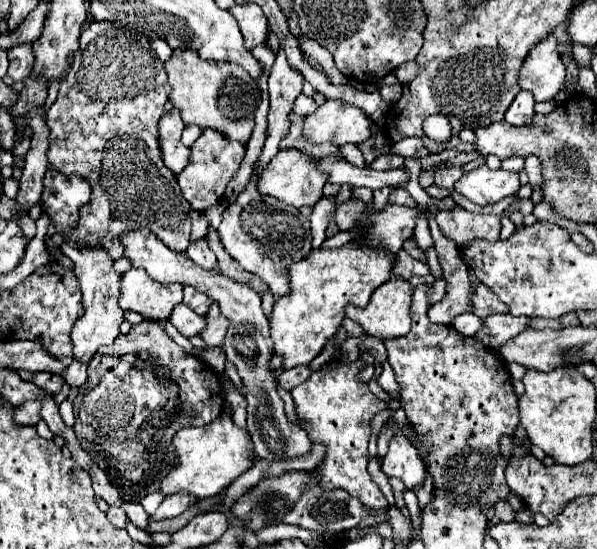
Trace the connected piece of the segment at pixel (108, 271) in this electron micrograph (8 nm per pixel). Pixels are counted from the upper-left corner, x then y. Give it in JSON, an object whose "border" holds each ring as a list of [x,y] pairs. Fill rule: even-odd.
{"border":[[[64,241],[60,251],[72,259],[74,275],[80,281],[82,289],[82,305],[84,315],[72,327],[72,343],[74,355],[82,363],[90,363],[98,347],[112,345],[114,339],[120,335],[120,325],[124,321],[124,309],[120,307],[120,275],[114,271],[112,257],[104,251],[104,247],[80,247],[78,243]]]}

